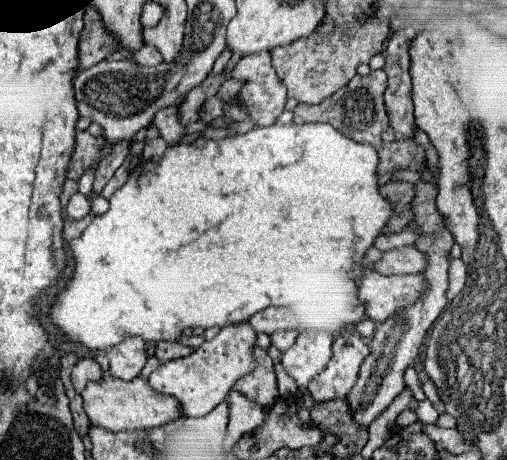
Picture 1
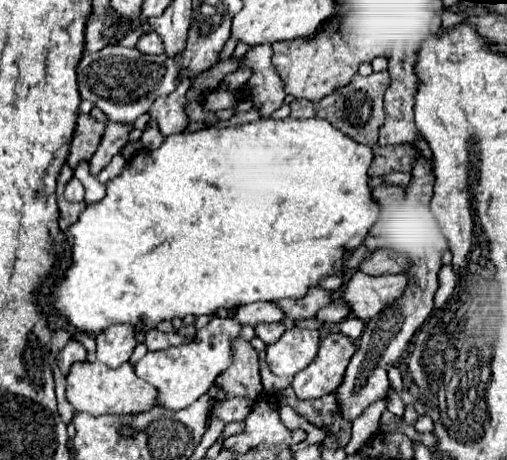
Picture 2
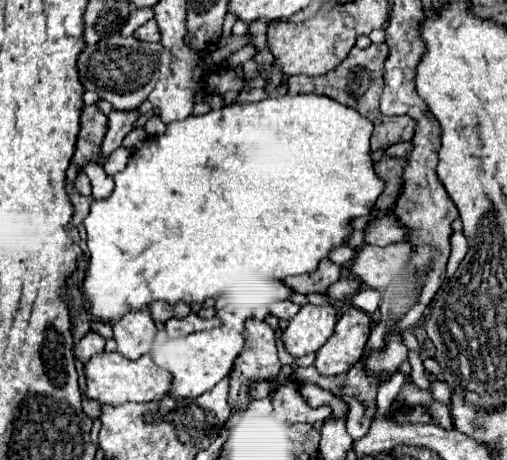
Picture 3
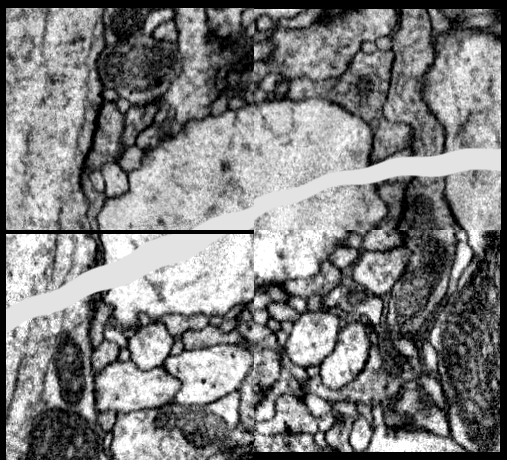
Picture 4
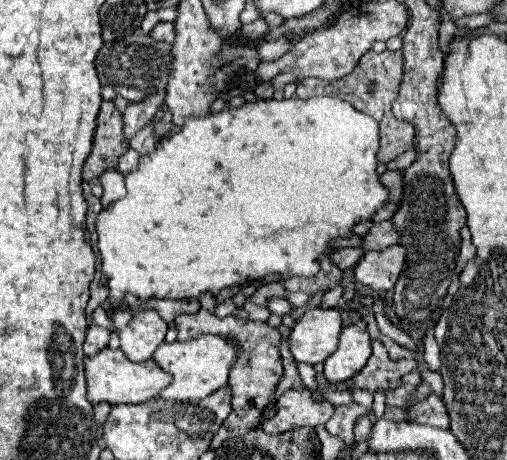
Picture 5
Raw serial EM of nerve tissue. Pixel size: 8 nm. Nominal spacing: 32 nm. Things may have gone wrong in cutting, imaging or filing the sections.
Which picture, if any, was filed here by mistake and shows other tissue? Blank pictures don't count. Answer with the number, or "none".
none

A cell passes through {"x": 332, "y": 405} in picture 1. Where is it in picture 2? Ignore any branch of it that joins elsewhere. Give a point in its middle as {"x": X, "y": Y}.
{"x": 323, "y": 413}

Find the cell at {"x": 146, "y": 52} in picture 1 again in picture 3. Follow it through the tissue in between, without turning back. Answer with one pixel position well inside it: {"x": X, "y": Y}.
{"x": 150, "y": 32}

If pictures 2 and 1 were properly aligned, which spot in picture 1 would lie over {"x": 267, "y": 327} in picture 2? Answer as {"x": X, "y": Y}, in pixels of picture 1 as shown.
{"x": 278, "y": 332}

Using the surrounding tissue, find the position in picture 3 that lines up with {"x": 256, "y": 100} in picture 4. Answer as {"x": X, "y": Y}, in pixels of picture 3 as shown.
{"x": 252, "y": 97}

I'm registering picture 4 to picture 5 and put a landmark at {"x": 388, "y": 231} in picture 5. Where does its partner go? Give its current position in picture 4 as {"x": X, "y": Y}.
{"x": 383, "y": 231}

